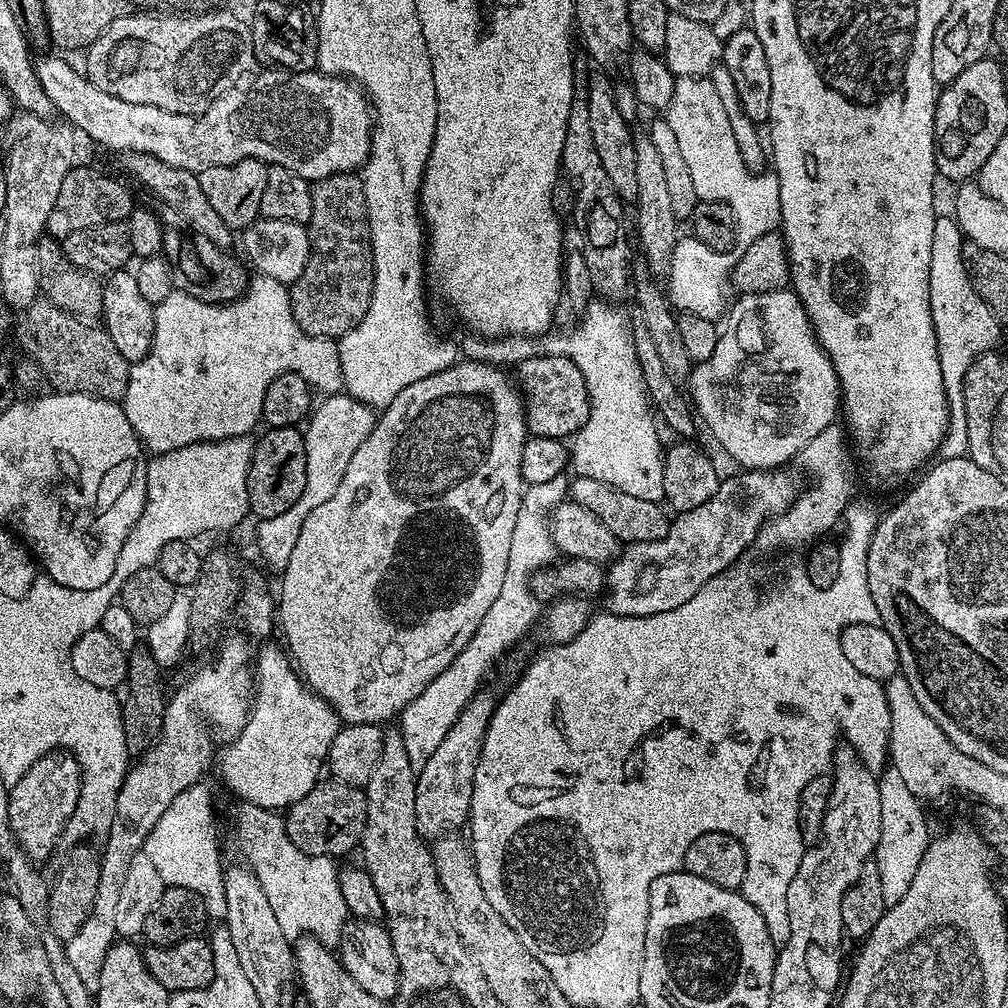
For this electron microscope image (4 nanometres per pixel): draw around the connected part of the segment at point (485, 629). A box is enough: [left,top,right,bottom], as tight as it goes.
[422,507,557,706]

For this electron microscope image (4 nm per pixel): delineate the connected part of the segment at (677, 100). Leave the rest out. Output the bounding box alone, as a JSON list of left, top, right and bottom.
[664,76,780,245]

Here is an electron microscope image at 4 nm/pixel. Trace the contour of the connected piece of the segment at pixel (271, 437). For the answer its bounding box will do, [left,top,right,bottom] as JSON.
[248,427,307,517]

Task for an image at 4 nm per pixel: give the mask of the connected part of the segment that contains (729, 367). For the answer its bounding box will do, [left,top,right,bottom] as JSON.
[690,290,842,470]

